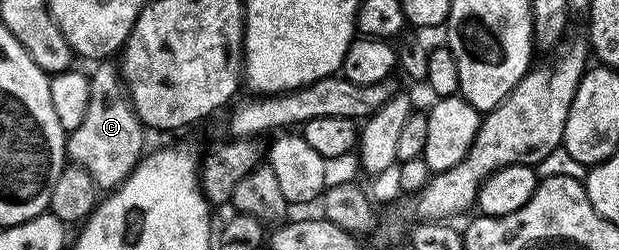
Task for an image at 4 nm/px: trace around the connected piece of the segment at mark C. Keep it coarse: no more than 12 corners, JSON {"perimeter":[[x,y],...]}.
{"perimeter":[[118,64],[88,72],[65,153],[108,193],[137,167],[147,128]]}

